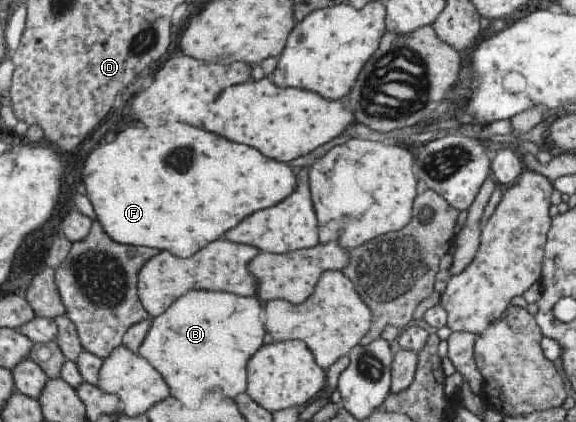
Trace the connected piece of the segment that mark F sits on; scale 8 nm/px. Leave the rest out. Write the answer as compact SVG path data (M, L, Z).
M181 122L159 123L153 129L125 127L109 145L91 151L79 173L95 221L114 242L165 249L177 257L193 255L205 243L235 227L245 215L281 201L292 192L296 177L287 165L261 157L247 145L231 143Z

